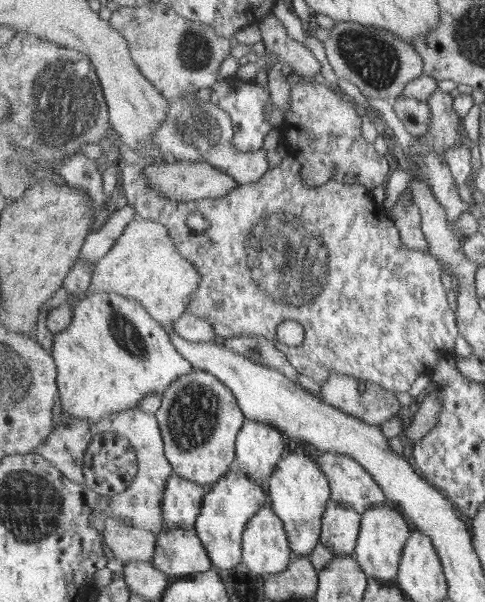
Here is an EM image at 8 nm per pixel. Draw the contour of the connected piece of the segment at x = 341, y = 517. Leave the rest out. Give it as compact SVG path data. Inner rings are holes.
M332 499L326 508L327 510L322 520L320 542L329 547L329 550L334 553L334 556L354 556L360 530L362 529L362 514L353 510L350 506L345 506L343 503L339 503Z

